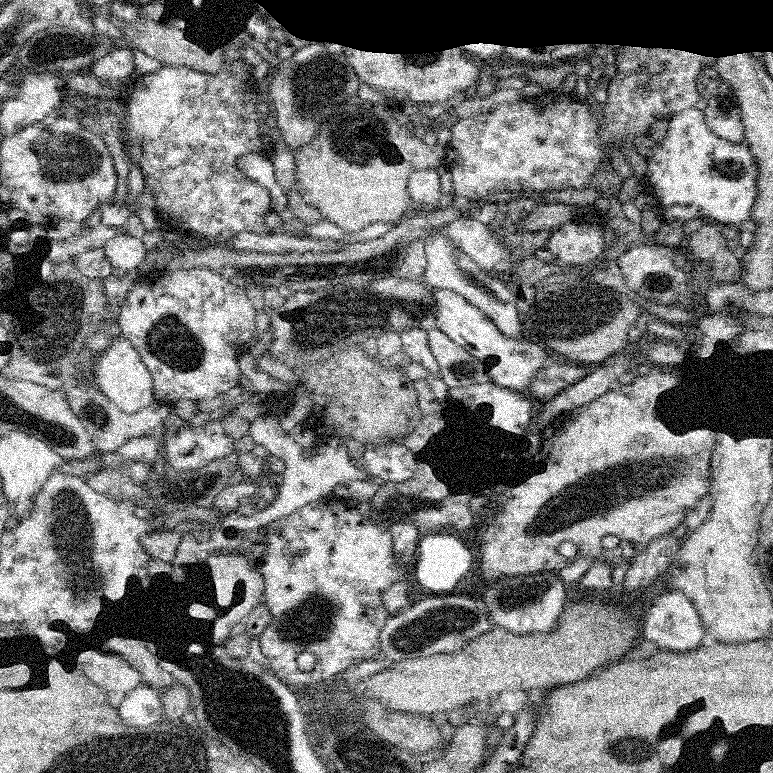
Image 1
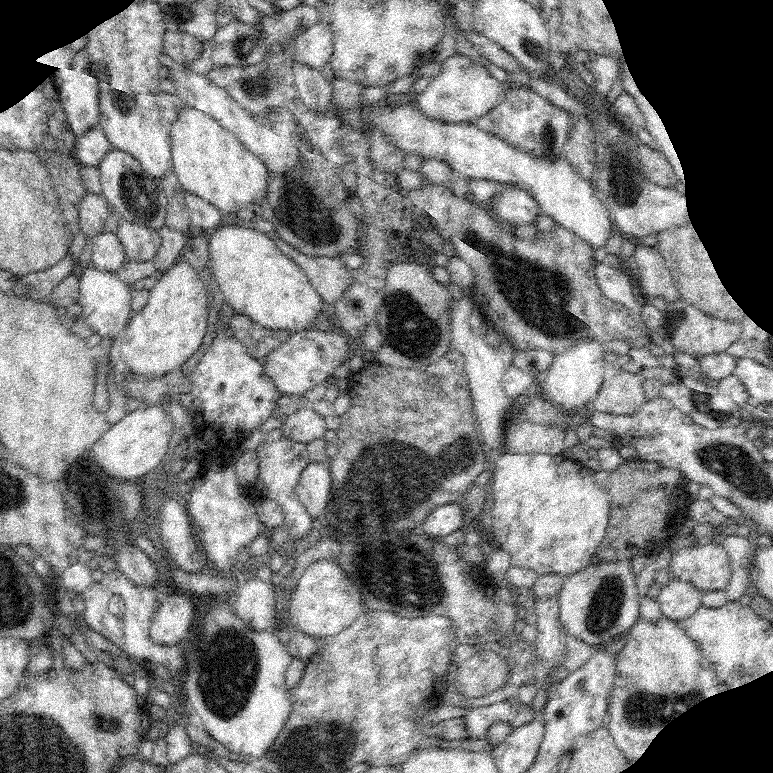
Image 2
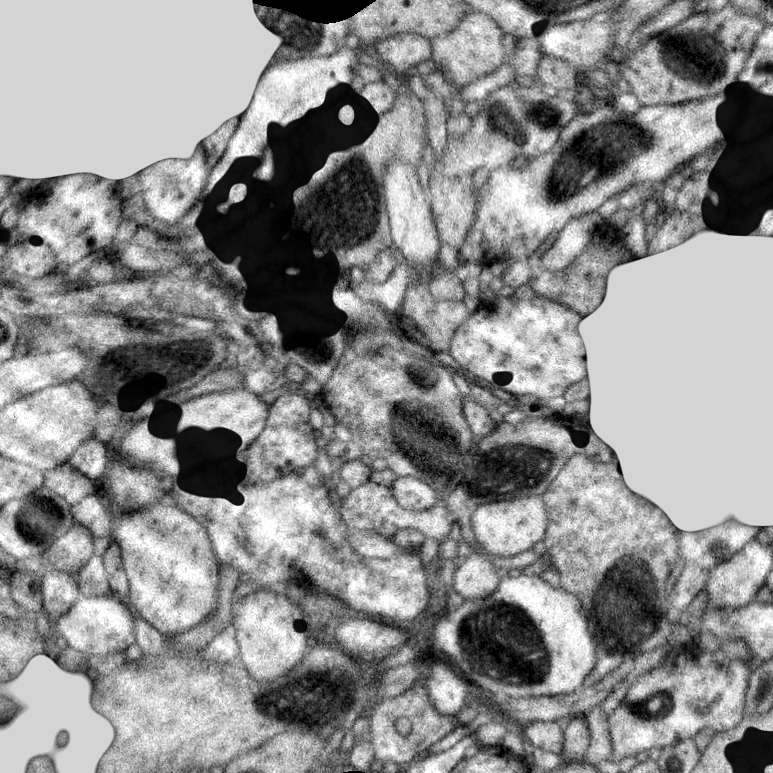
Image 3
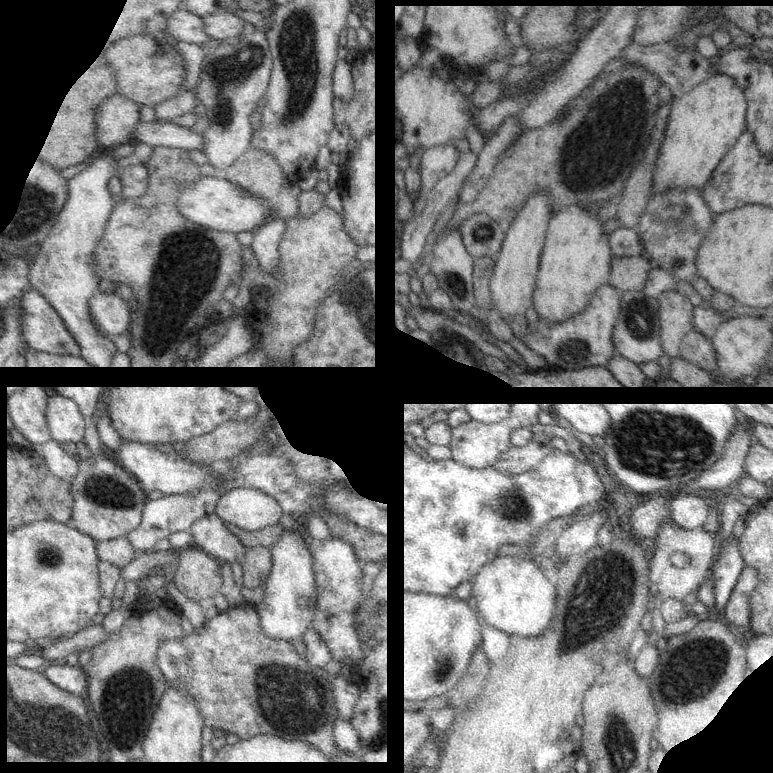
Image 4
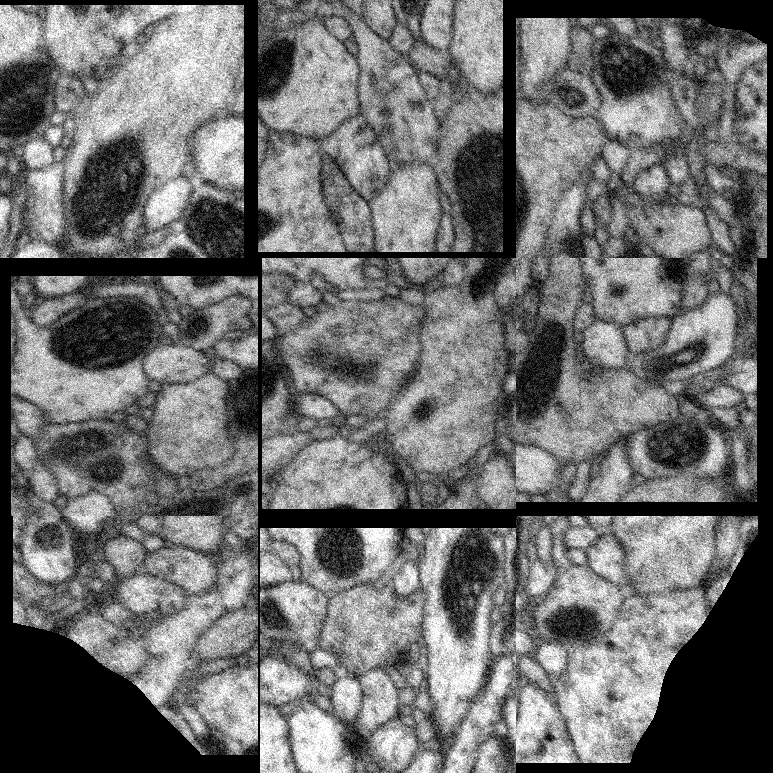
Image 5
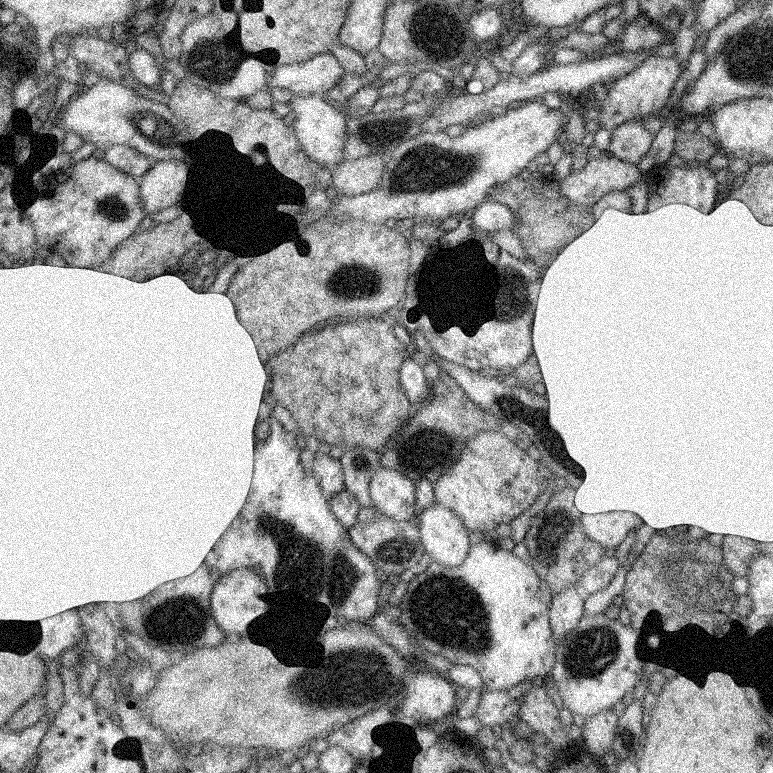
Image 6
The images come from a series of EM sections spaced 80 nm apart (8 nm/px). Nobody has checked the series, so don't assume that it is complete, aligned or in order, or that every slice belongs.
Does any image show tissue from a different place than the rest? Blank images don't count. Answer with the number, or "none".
1

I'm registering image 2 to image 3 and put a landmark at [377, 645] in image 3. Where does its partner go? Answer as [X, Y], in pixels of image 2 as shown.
[166, 538]

